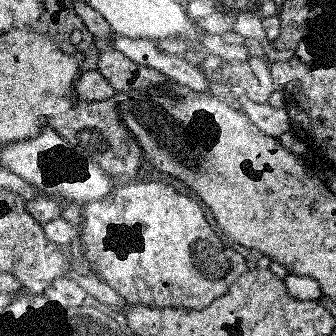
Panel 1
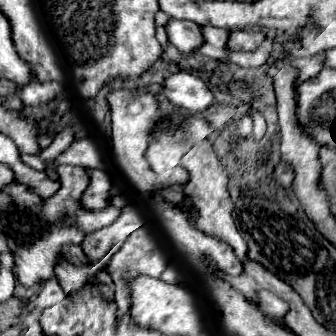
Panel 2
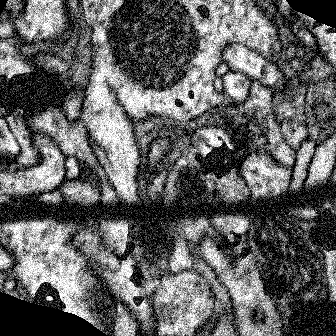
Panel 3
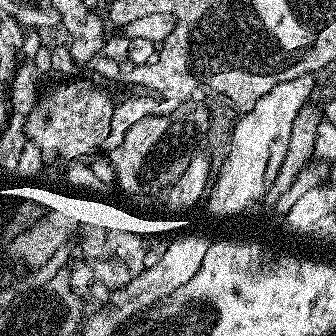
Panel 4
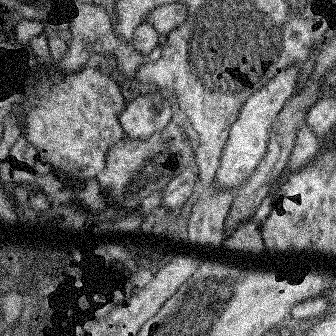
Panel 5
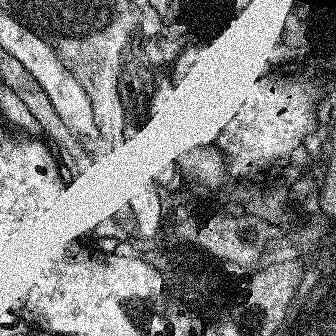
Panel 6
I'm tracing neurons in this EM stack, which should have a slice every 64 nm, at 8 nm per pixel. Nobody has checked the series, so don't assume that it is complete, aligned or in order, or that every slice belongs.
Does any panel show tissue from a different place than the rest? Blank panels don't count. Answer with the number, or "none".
1

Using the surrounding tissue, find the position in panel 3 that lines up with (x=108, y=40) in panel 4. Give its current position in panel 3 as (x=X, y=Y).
(x=270, y=83)

